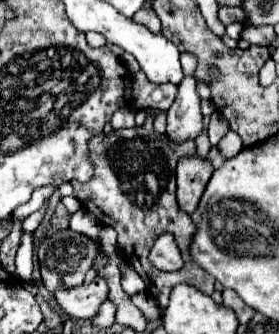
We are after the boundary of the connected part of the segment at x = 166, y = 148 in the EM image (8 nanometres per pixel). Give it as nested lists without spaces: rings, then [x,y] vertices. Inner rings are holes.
[[[152,116],[146,118],[142,128],[126,128],[114,130],[112,134],[98,134],[90,142],[90,158],[94,164],[94,176],[90,182],[72,182],[76,190],[76,198],[80,204],[92,212],[104,226],[114,226],[118,232],[118,248],[122,250],[124,262],[136,268],[148,286],[148,294],[156,300],[160,314],[168,306],[168,296],[176,284],[192,284],[200,288],[204,294],[214,292],[214,276],[204,272],[190,256],[190,242],[196,232],[190,216],[182,212],[176,204],[176,164],[184,156],[196,154],[194,140],[174,144],[168,136],[160,136],[152,128]],[[170,232],[174,234],[180,252],[184,256],[184,268],[180,272],[164,274],[156,270],[150,260],[148,252],[154,240]]]

